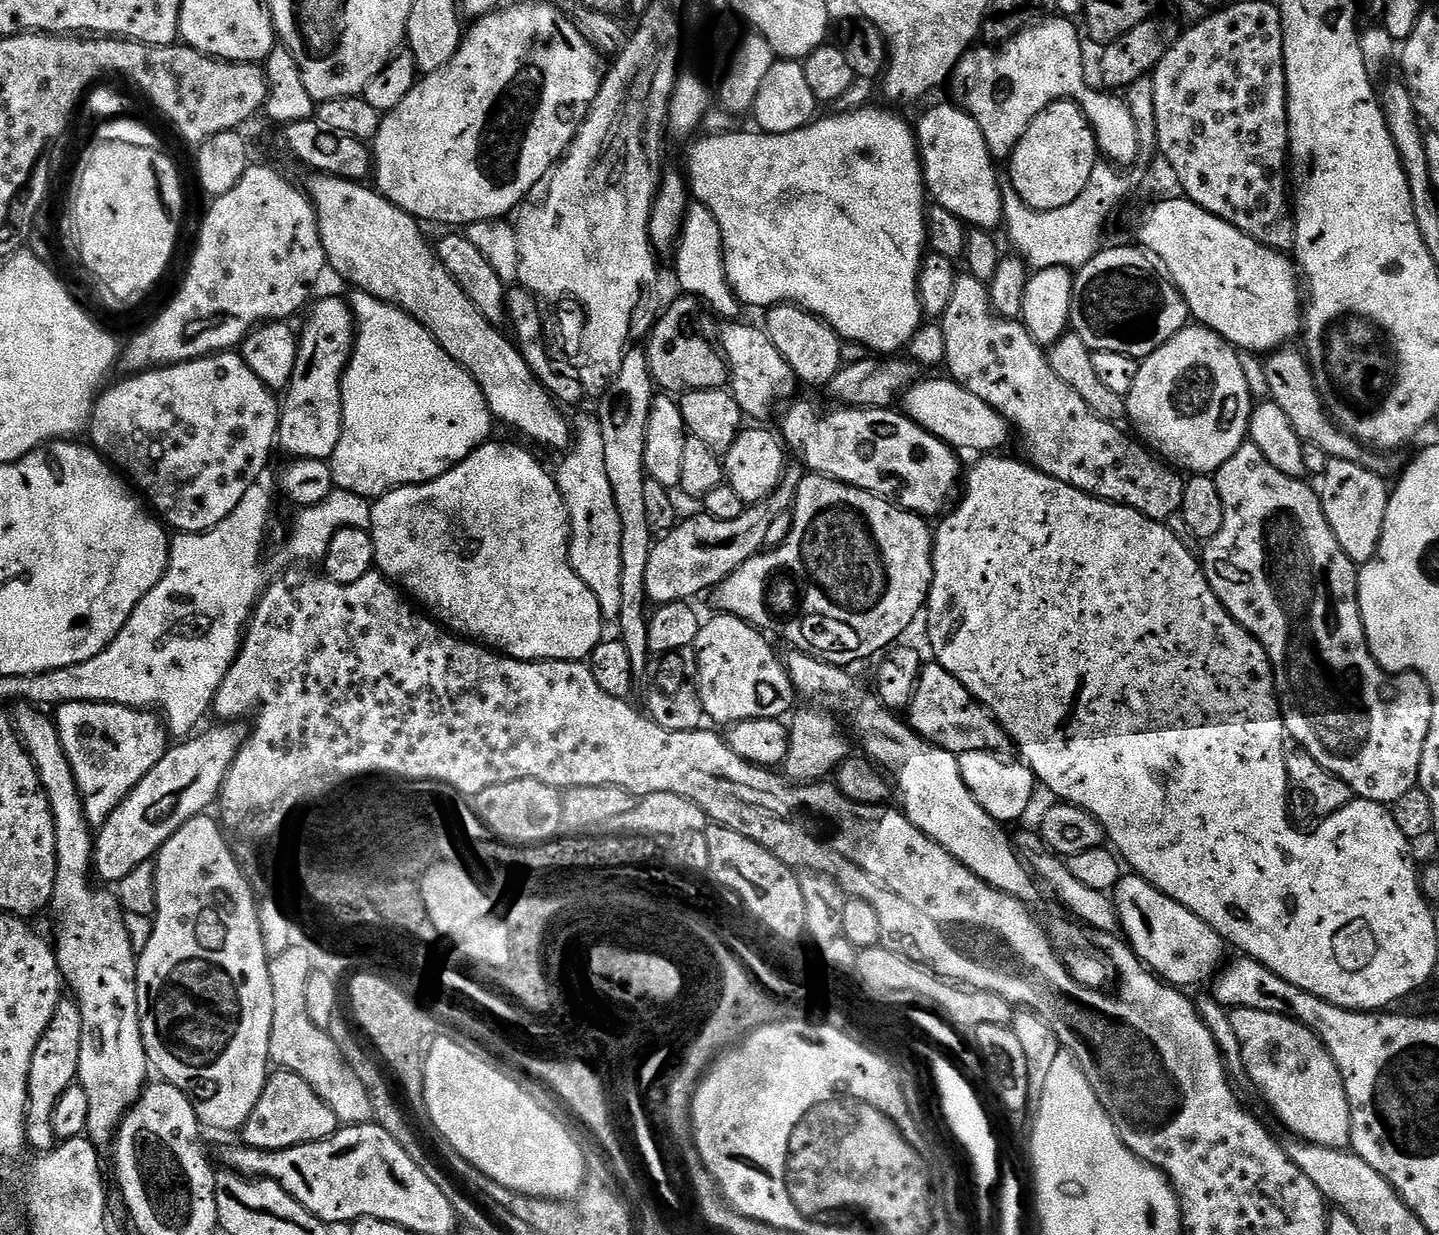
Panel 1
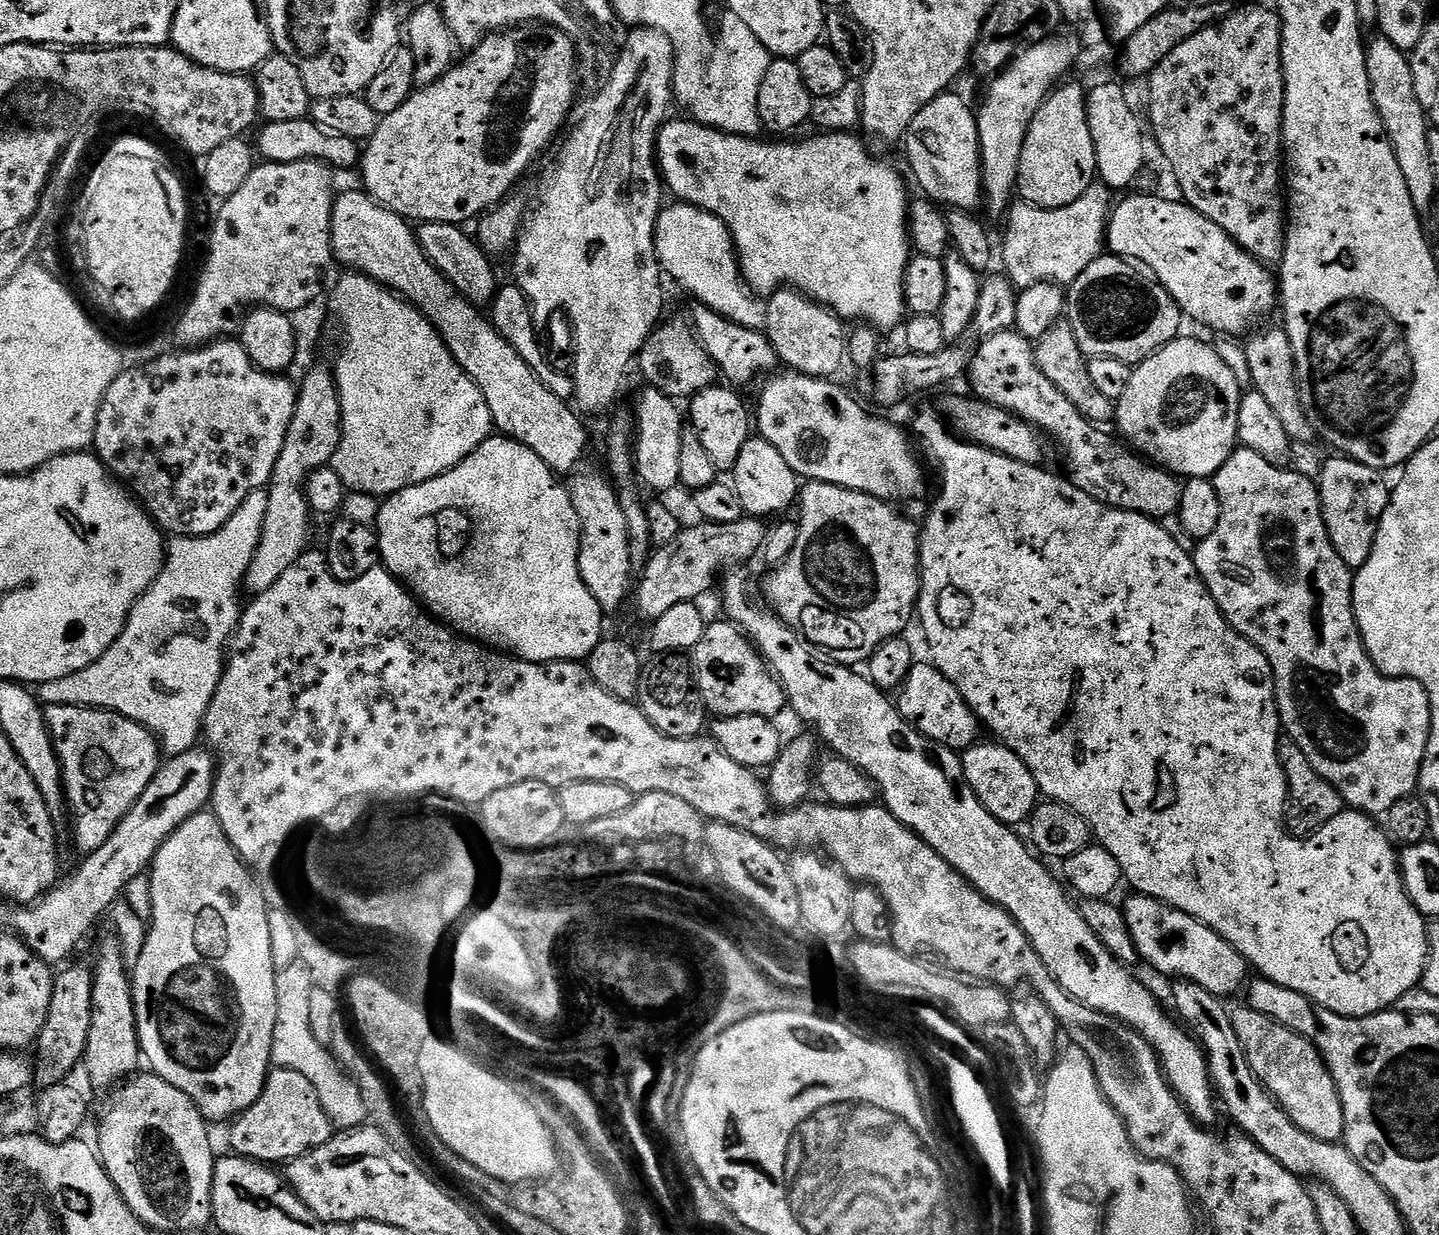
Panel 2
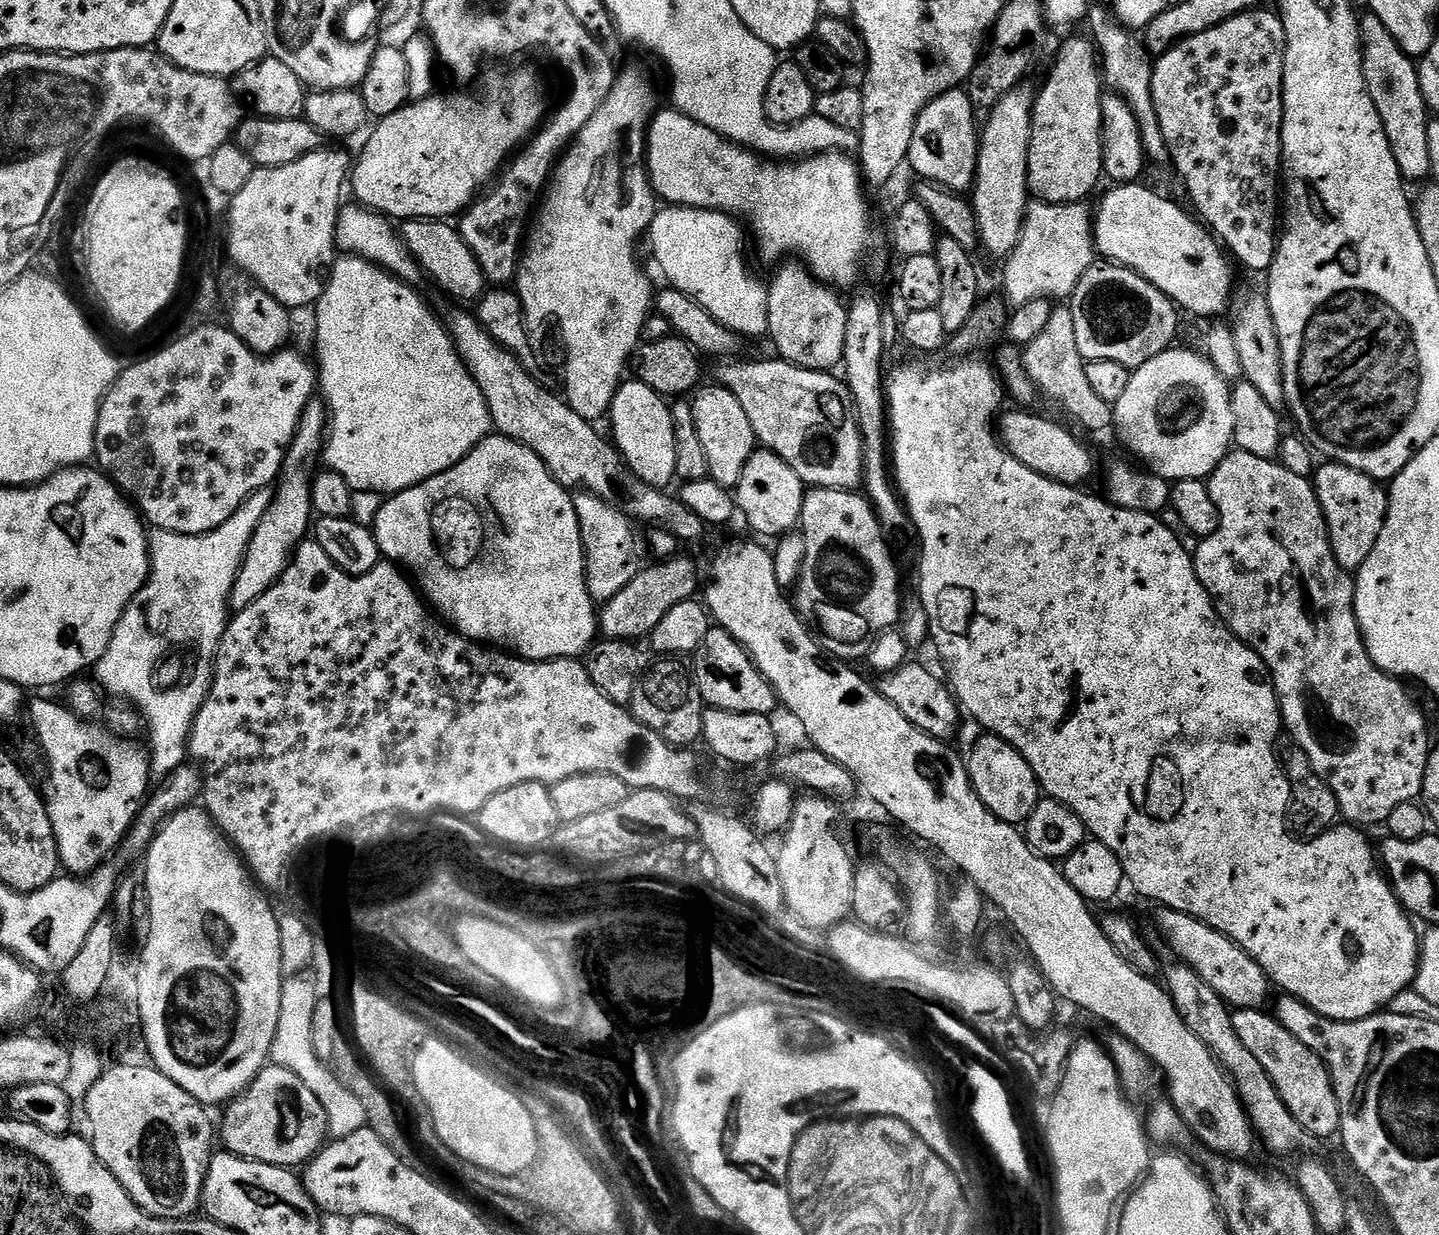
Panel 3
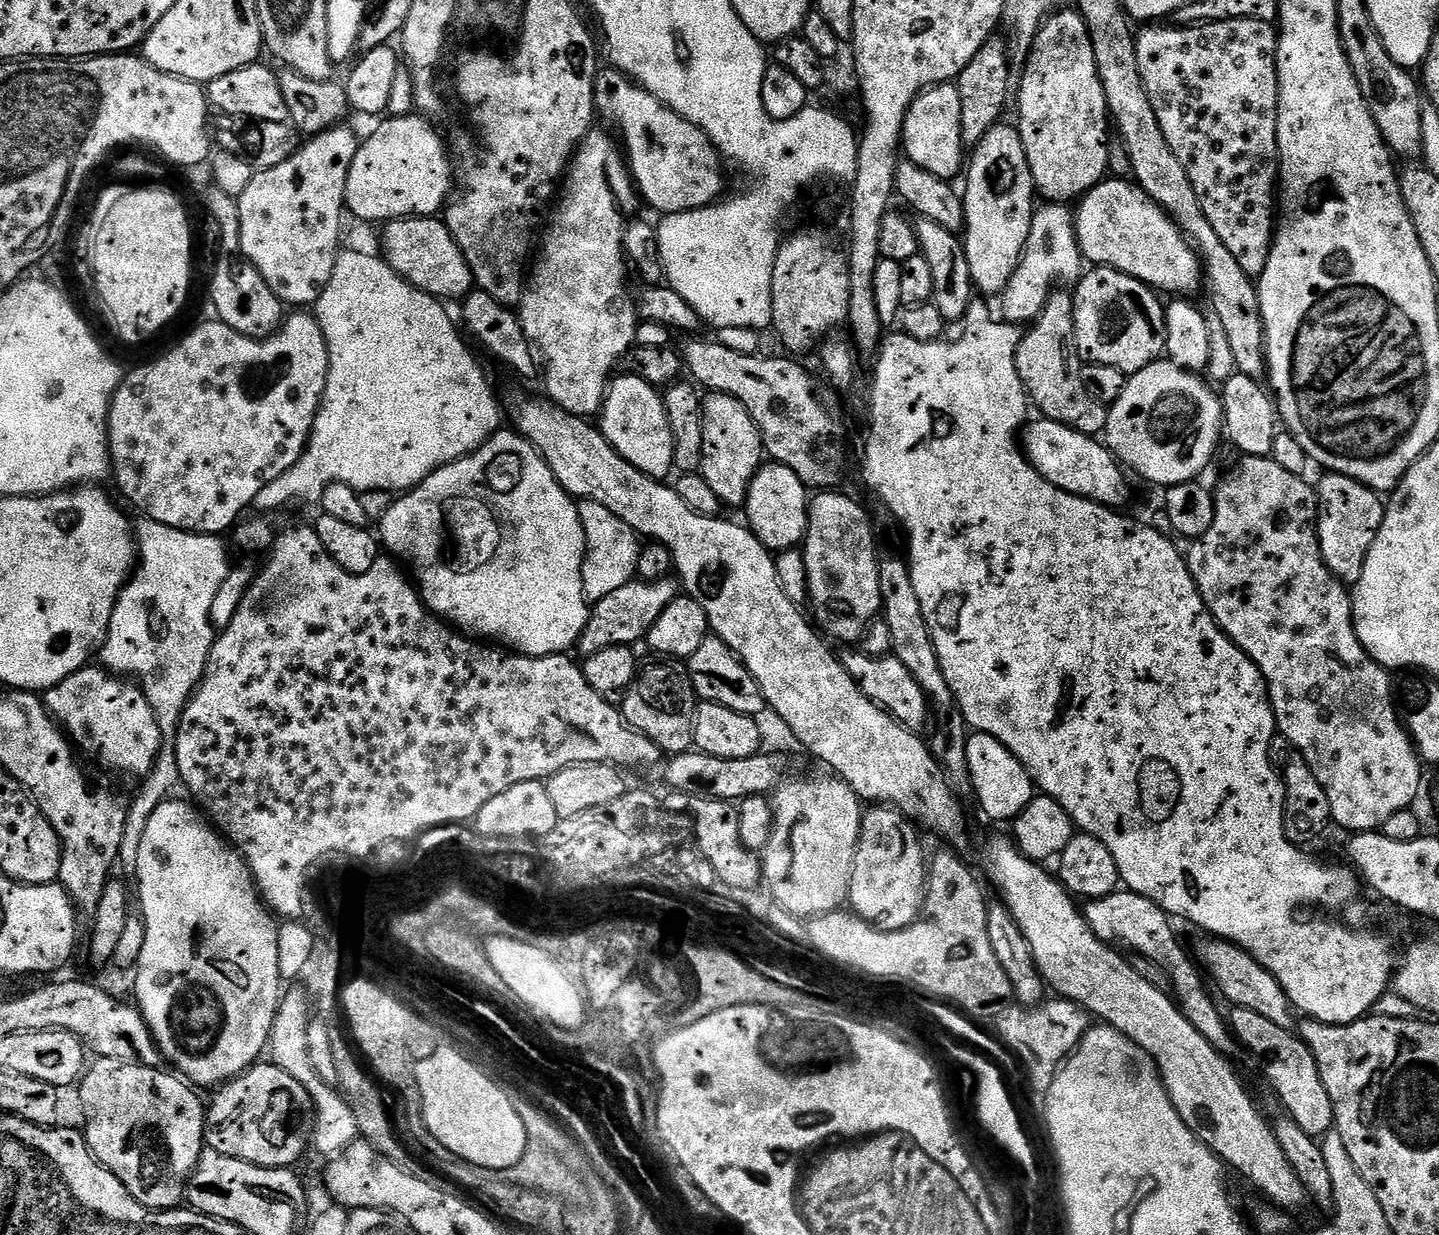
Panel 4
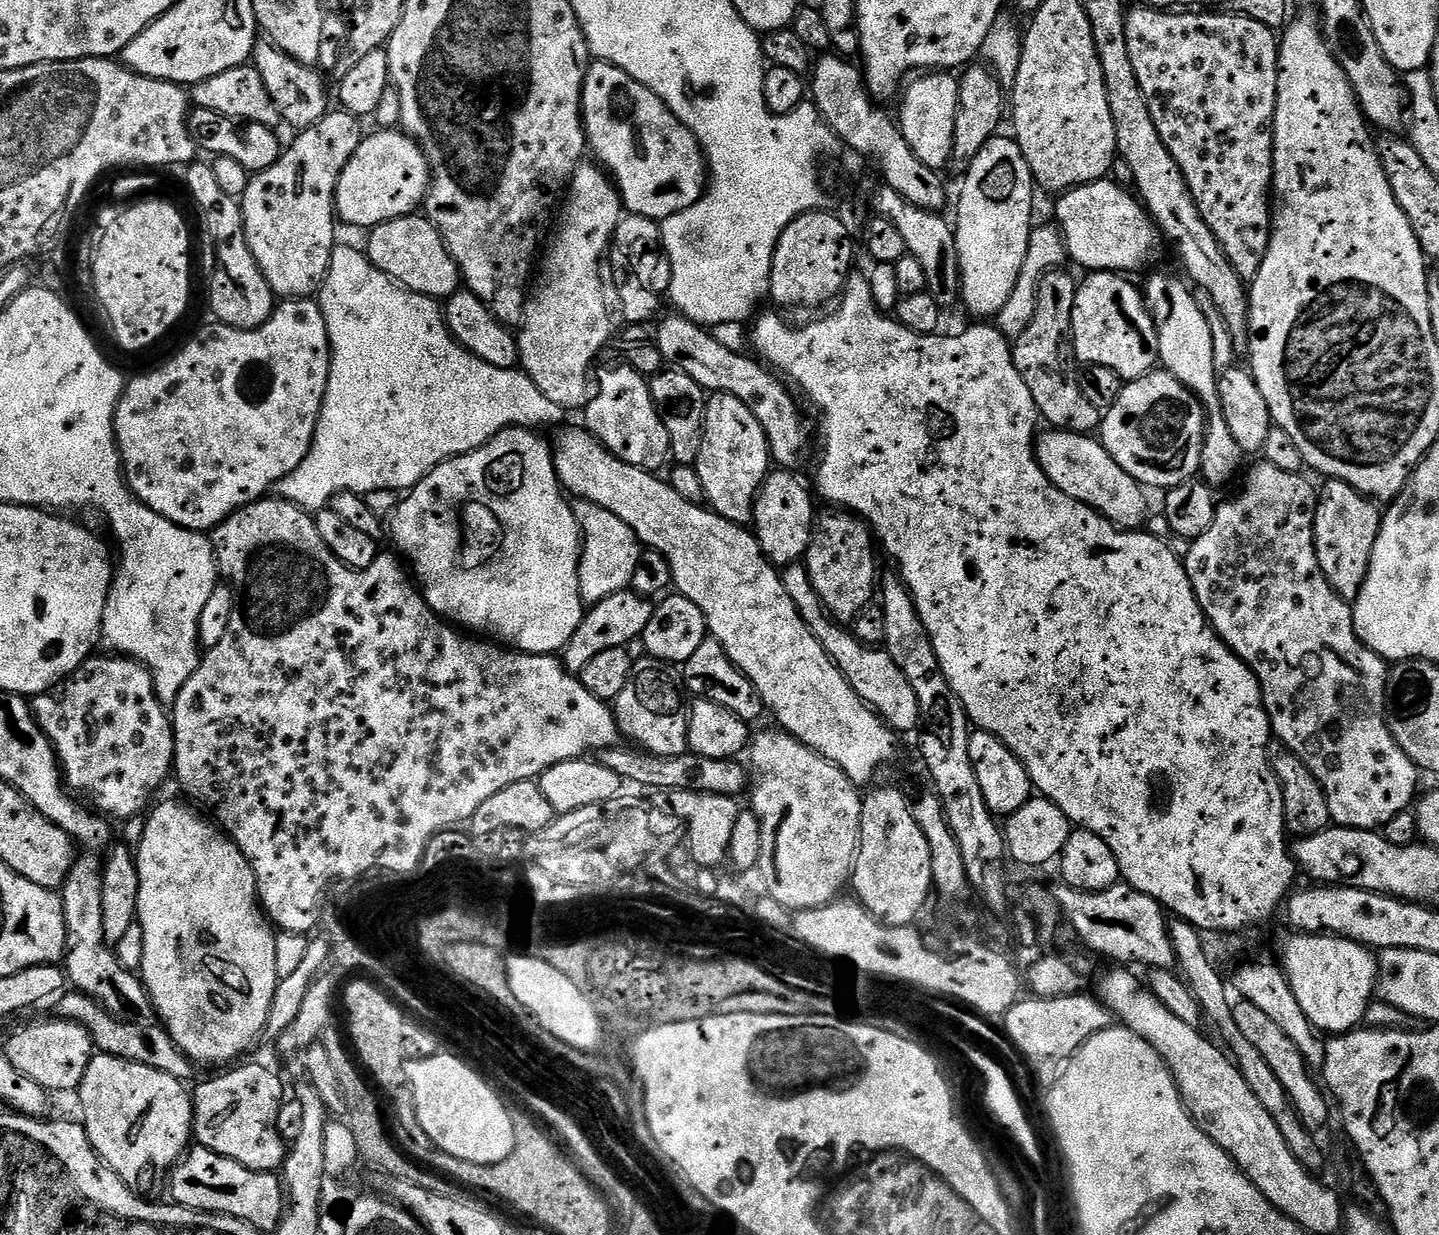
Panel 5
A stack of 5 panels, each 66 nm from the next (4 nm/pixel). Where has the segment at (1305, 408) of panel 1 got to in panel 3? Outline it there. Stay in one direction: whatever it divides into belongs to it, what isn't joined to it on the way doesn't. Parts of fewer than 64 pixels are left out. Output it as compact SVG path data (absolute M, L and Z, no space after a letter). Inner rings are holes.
M1237 291L1230 303L1228 324L1234 336L1238 358L1241 359L1245 383L1254 386L1274 411L1283 413L1284 379L1282 378L1282 354L1278 346L1278 334L1274 330L1274 318L1270 314L1267 295L1263 291Z

